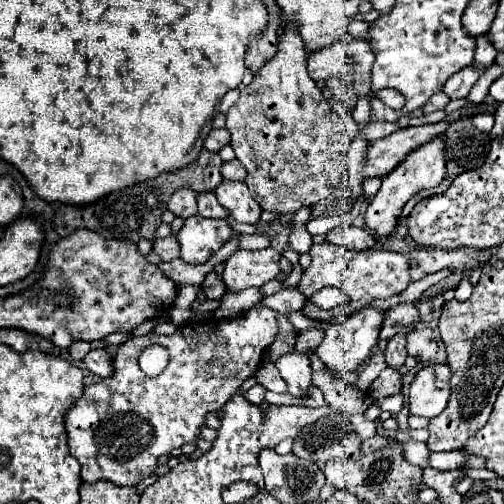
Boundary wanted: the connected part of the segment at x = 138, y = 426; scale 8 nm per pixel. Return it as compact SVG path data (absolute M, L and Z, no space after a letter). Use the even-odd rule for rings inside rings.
M257 305L235 319L219 319L211 323L187 323L179 327L173 335L141 335L133 337L127 343L119 345L119 351L113 359L115 373L109 379L103 379L87 387L81 399L67 411L65 429L69 453L81 463L81 477L85 483L111 481L117 487L137 485L143 477L151 475L159 457L179 449L185 443L201 439L201 429L205 427L205 415L209 411L223 409L223 405L235 395L235 391L257 373L263 351L275 341L277 335L277 313L265 305ZM149 345L163 345L169 349L169 365L157 377L147 377L139 369L139 355Z

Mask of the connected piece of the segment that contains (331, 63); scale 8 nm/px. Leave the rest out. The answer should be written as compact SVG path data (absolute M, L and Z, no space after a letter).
M339 43L321 49L319 53L311 53L307 57L307 69L313 81L327 81L329 77L343 79L345 75L353 73L353 59L347 53L347 45Z

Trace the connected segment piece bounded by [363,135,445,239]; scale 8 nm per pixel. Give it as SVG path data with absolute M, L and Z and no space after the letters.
M441 135L441 137L435 137L431 143L421 145L419 149L409 153L405 157L405 161L393 173L389 173L383 179L381 189L371 199L371 203L369 203L367 211L365 211L365 219L363 219L365 225L375 233L377 239L393 235L395 229L397 229L397 223L399 223L399 217L401 217L401 211L403 211L405 203L413 195L417 195L419 191L437 187L443 179L445 179L445 157L443 157L443 135Z

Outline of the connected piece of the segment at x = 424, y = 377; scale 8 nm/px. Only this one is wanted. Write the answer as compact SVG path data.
M431 363L417 371L409 387L409 411L425 419L437 417L451 395L451 369L447 363Z

